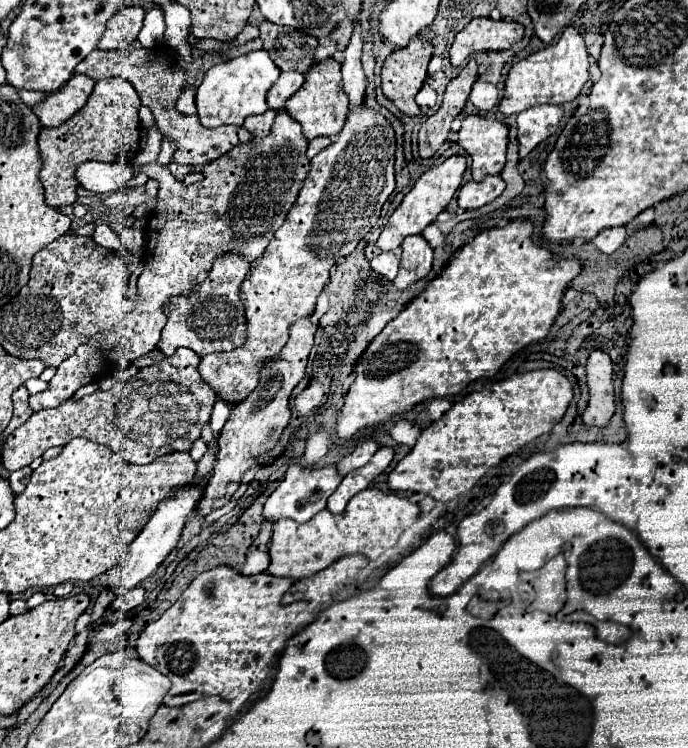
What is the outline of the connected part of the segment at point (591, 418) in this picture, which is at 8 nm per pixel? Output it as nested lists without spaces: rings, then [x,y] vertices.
[[[596,349],[592,351],[586,365],[590,401],[582,413],[584,425],[606,427],[616,411],[614,387],[612,387],[612,361],[608,353]]]

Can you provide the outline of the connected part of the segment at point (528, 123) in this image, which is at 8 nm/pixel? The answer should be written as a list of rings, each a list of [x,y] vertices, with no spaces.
[[[536,105],[518,115],[518,143],[520,157],[526,157],[536,145],[556,133],[562,119],[562,107]]]

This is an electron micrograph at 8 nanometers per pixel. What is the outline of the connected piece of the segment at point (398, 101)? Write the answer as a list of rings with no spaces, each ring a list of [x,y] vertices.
[[[414,37],[406,49],[390,53],[382,65],[382,93],[404,115],[420,115],[420,107],[414,97],[422,89],[426,79],[426,67],[432,57],[432,45]]]

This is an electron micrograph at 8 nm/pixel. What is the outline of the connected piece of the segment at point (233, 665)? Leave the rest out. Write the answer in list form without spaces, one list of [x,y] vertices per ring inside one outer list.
[[[226,565],[198,575],[158,621],[146,625],[136,641],[140,659],[156,667],[160,673],[166,673],[166,677],[170,677],[172,681],[172,689],[166,693],[164,703],[168,707],[182,707],[208,695],[220,695],[222,699],[232,701],[238,693],[248,689],[258,669],[258,657],[262,655],[262,651],[266,651],[266,645],[270,645],[270,641],[278,635],[286,633],[294,617],[308,605],[306,601],[298,601],[284,607],[280,601],[290,587],[292,579],[288,577],[274,577],[270,573],[242,575]]]

